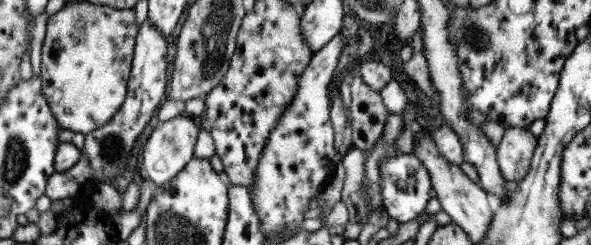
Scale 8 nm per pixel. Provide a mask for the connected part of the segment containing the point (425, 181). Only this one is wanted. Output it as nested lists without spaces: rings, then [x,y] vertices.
[[[397,154],[380,161],[380,194],[382,209],[388,217],[400,224],[419,216],[433,196],[429,174],[424,165],[412,154]]]

